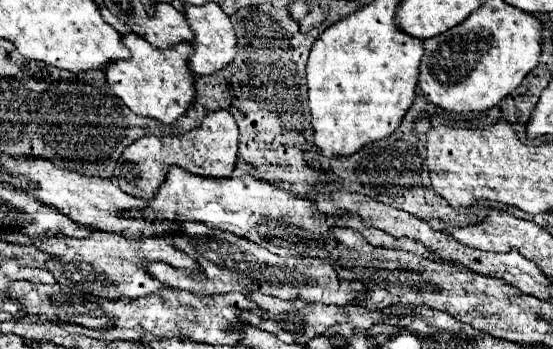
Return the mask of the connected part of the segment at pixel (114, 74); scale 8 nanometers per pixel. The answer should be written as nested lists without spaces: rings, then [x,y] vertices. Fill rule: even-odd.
[[[126,34],[124,44],[132,52],[132,58],[114,62],[106,68],[110,88],[118,98],[124,100],[124,104],[134,114],[154,118],[166,126],[172,126],[178,120],[178,116],[186,114],[192,108],[196,100],[194,74],[188,66],[188,56],[192,56],[192,44],[180,42],[170,50],[158,50],[152,48],[152,44],[148,44],[138,34]]]

